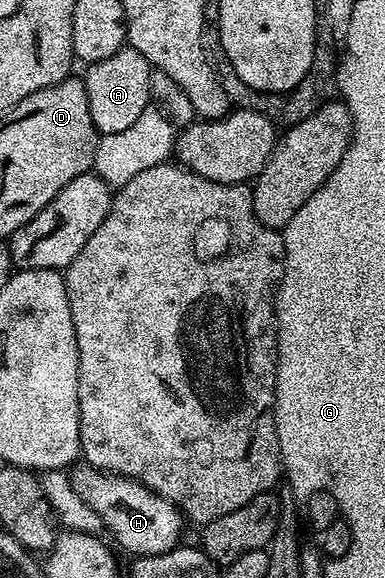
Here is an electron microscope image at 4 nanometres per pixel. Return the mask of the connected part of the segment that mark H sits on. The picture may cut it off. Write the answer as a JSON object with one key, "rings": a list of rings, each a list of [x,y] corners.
{"rings":[[[90,465],[82,466],[74,468],[70,476],[71,484],[75,486],[82,499],[100,515],[103,527],[107,531],[111,530],[112,537],[131,554],[131,557],[165,553],[180,546],[179,534],[183,531],[185,516],[168,499],[130,479],[112,477]]]}

